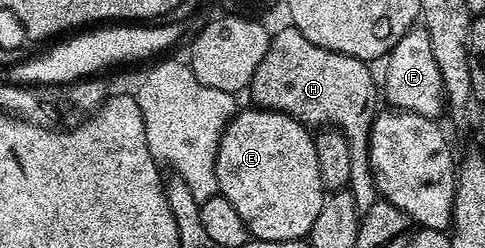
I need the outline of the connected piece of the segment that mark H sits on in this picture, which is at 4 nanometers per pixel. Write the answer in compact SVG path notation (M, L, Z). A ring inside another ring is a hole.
M293 27L275 32L270 46L256 67L248 86L248 94L259 109L287 113L307 127L333 127L346 136L352 155L352 171L348 192L356 199L359 214L366 213L380 194L370 166L370 129L380 112L380 87L372 79L367 62L359 57L337 53L320 47Z

